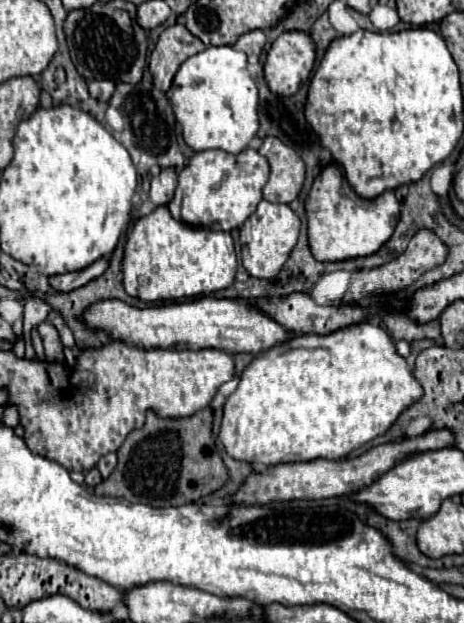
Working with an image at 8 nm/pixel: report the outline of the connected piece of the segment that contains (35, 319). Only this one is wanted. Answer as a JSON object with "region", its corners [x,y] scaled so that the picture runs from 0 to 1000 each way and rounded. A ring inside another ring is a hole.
{"region":[[[63,475],[56,482],[50,501],[50,536],[54,547],[54,573],[73,576],[75,562],[67,551],[67,528],[80,528],[84,518],[99,514],[103,502],[112,499],[110,491],[93,480]]]}

